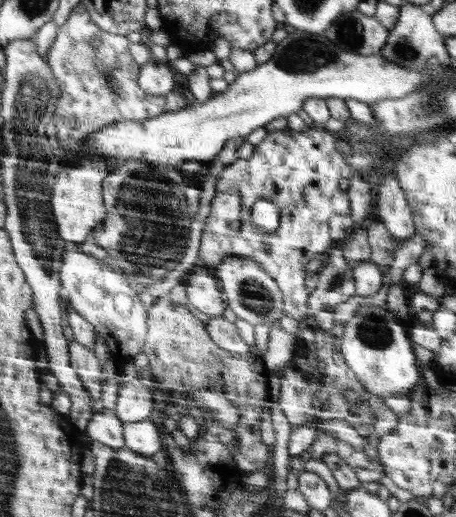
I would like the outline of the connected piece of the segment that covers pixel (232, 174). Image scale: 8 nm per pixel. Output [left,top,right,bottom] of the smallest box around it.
[199,126,374,320]

